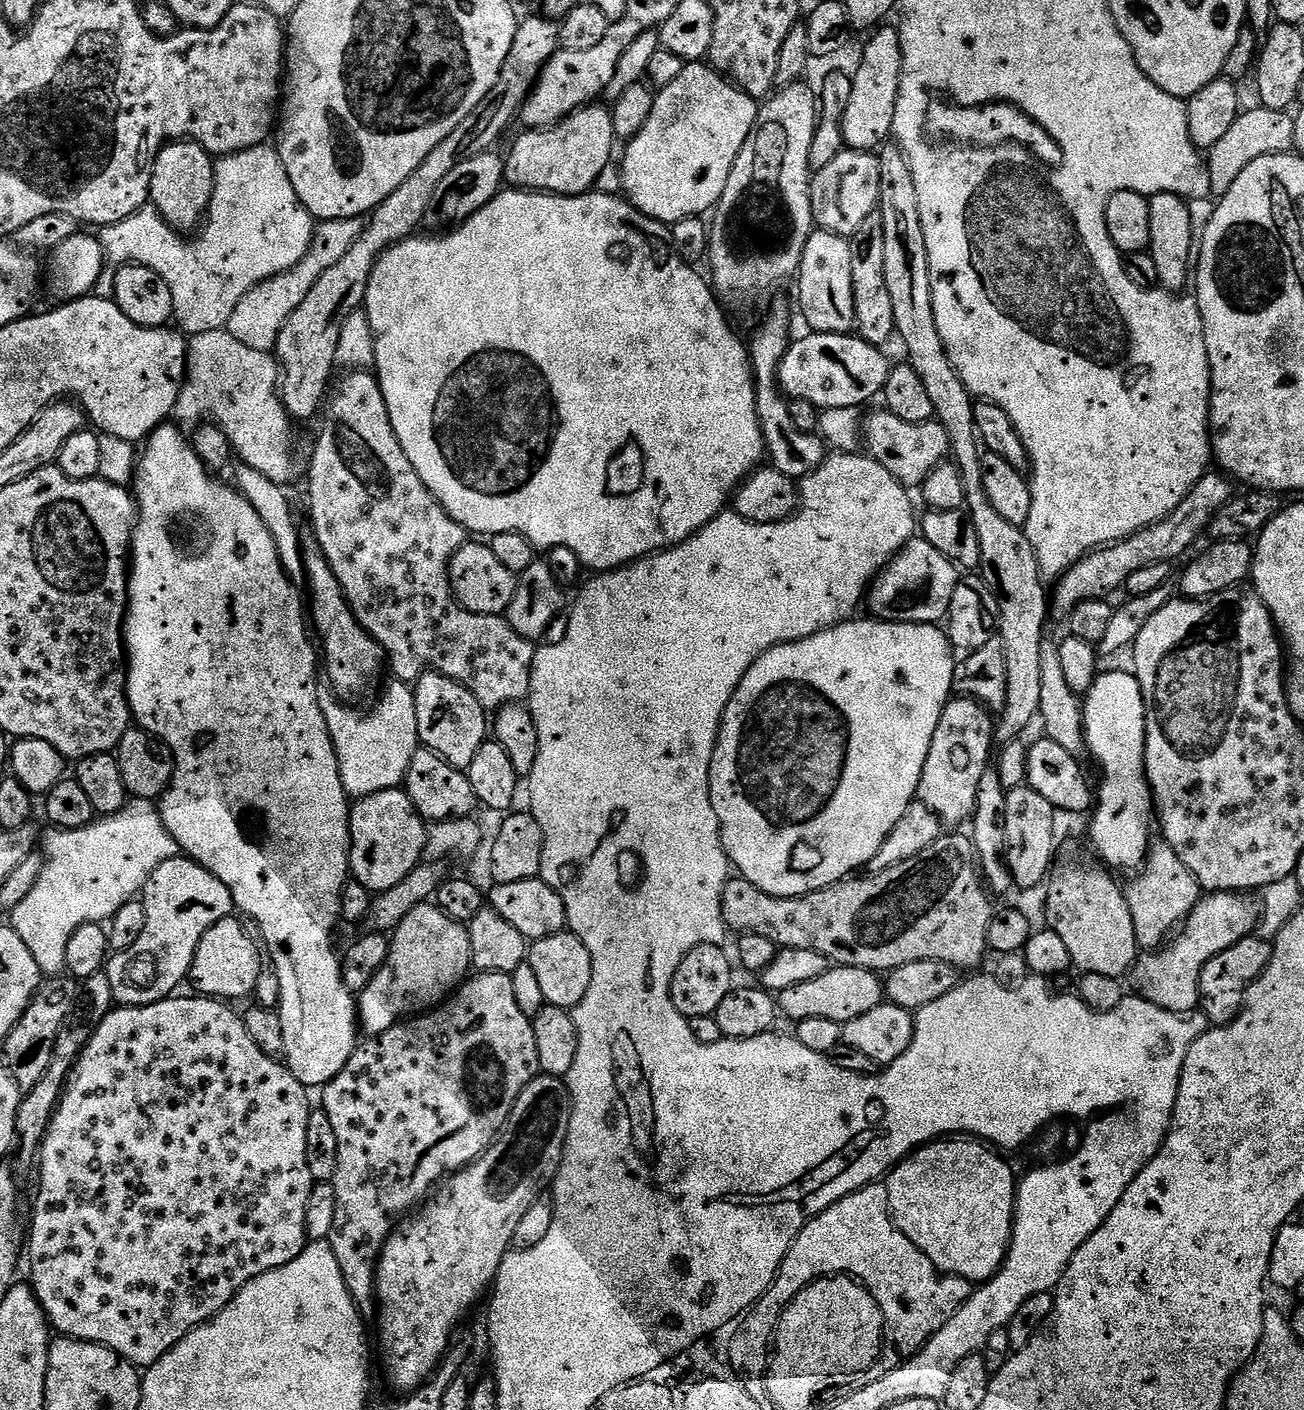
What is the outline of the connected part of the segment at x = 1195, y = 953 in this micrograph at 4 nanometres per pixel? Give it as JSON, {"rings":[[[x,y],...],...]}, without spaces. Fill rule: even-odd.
{"rings":[[[1213,892],[1205,895],[1184,921],[1182,927],[1159,950],[1148,950],[1133,964],[1130,981],[1135,995],[1167,1012],[1191,1014],[1200,1006],[1200,979],[1210,958],[1230,950],[1258,927],[1258,904],[1248,894]]]}

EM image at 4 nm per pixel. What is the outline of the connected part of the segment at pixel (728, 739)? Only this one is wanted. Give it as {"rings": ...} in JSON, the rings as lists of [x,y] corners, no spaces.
{"rings":[[[853,618],[845,623],[837,624],[835,628],[827,628],[825,632],[819,632],[810,638],[802,638],[789,644],[779,644],[777,648],[771,648],[766,654],[762,654],[762,658],[758,658],[758,662],[754,662],[754,666],[750,666],[750,670],[746,670],[746,678],[742,678],[742,682],[738,682],[738,690],[734,690],[734,698],[730,698],[730,706],[726,706],[724,717],[720,723],[720,733],[716,739],[708,773],[710,774],[710,802],[714,806],[714,814],[718,814],[722,846],[728,856],[729,865],[735,871],[737,868],[740,871],[737,873],[743,879],[748,880],[754,886],[758,886],[758,890],[762,890],[768,896],[781,896],[782,898],[805,896],[811,892],[829,888],[831,884],[838,884],[842,880],[847,880],[868,865],[874,858],[874,854],[878,854],[878,846],[882,846],[882,842],[886,842],[890,830],[894,830],[894,826],[898,826],[898,818],[902,818],[902,814],[906,814],[906,810],[917,799],[916,791],[922,778],[922,766],[926,766],[926,754],[930,754],[930,742],[934,738],[934,730],[938,730],[938,722],[942,718],[944,707],[948,705],[948,701],[953,695],[952,679],[958,660],[957,657],[952,657],[954,649],[948,641],[943,627],[935,624],[894,624],[891,620],[879,618],[860,619]]]}

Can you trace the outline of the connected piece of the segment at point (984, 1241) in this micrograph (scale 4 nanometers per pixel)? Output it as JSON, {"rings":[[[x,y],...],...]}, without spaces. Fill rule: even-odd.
{"rings":[[[941,1138],[905,1156],[886,1177],[888,1209],[897,1230],[943,1275],[987,1282],[1008,1256],[1018,1176],[995,1154],[1000,1155],[976,1138]]]}

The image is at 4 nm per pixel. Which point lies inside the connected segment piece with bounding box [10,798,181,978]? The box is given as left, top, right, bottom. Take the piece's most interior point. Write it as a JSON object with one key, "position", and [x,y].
{"position":[87,874]}

